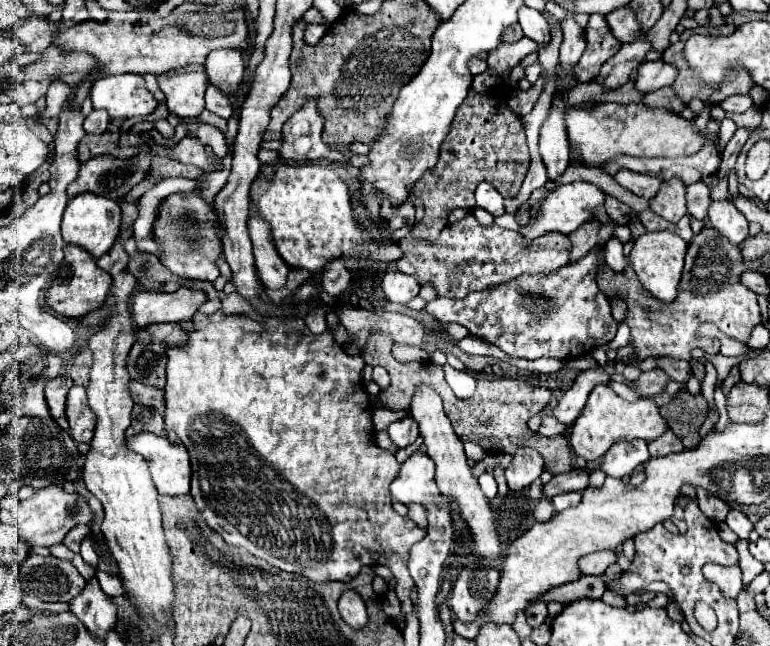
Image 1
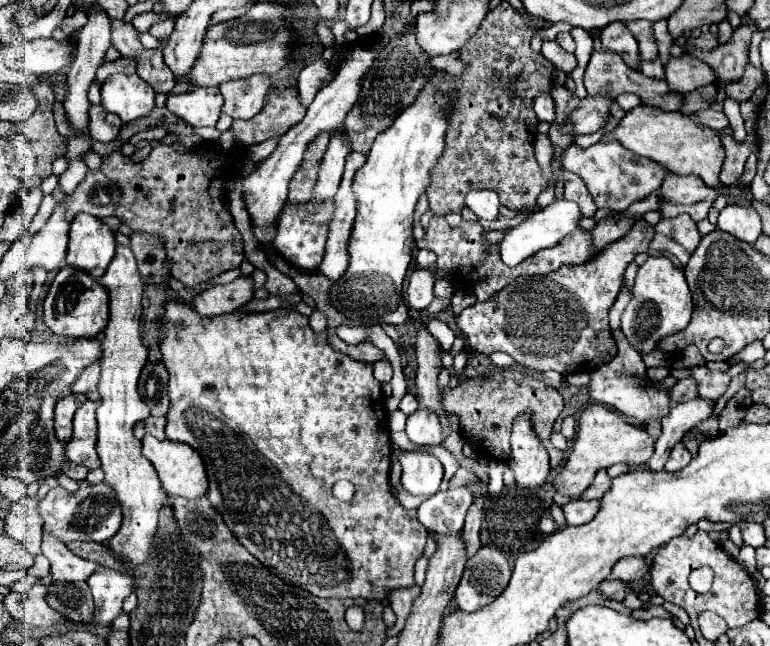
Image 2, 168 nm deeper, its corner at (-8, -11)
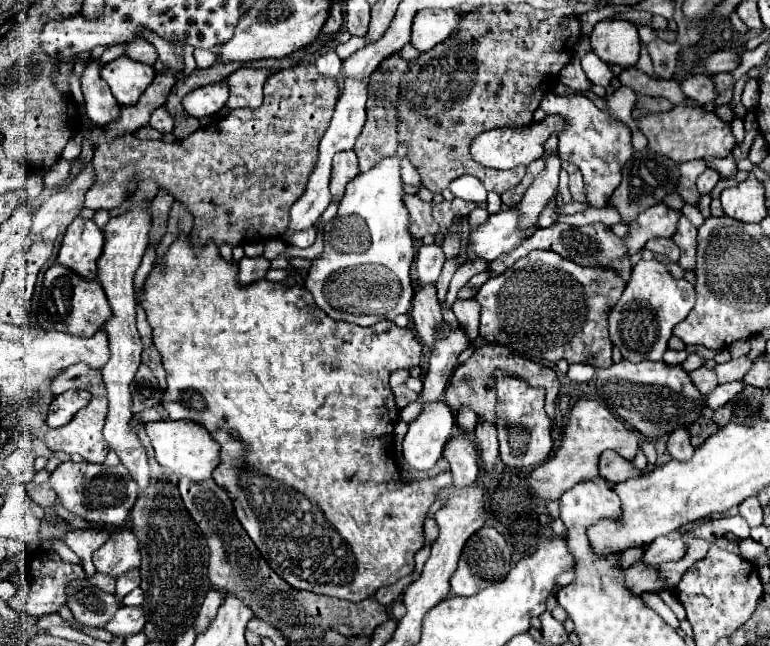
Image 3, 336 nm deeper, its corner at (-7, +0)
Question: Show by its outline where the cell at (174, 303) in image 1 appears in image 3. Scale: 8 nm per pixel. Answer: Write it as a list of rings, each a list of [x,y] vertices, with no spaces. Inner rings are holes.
[[[264,256],[242,258],[238,264],[240,264],[240,274],[238,274],[240,284],[250,284],[250,282],[262,280],[266,276],[266,272],[270,270],[270,260],[266,260]]]

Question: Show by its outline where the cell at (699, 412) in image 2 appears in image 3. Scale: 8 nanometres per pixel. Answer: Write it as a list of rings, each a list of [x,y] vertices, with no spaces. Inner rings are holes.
[[[728,382],[728,384],[720,384],[712,394],[706,396],[706,408],[722,408],[728,400],[732,400],[736,394],[740,394],[744,390],[744,382]]]

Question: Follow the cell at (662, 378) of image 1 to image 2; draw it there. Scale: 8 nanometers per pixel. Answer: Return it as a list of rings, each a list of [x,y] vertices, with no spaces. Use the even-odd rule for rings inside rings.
[[[689,377],[689,379],[681,379],[673,389],[669,389],[669,397],[671,397],[671,403],[683,403],[683,401],[691,401],[697,397],[697,387],[695,387],[695,381]]]

